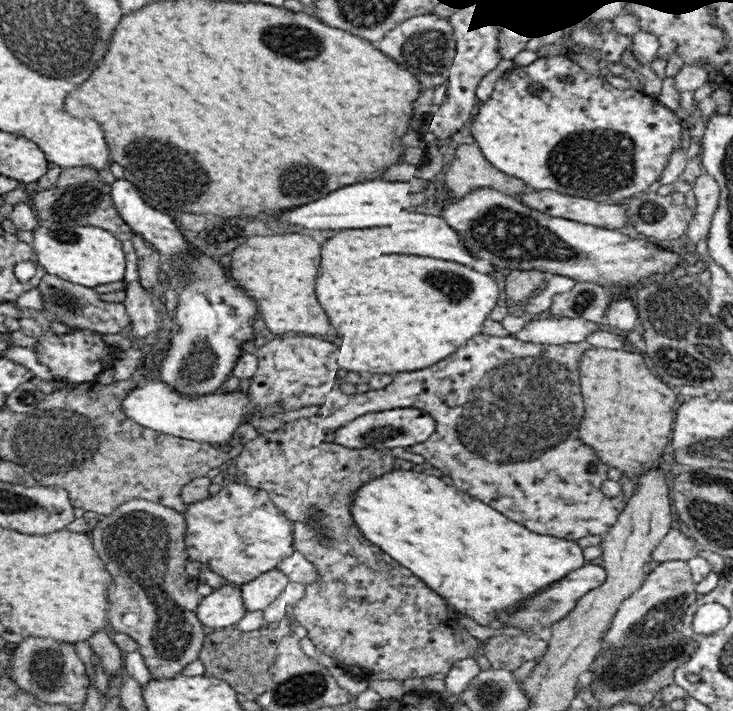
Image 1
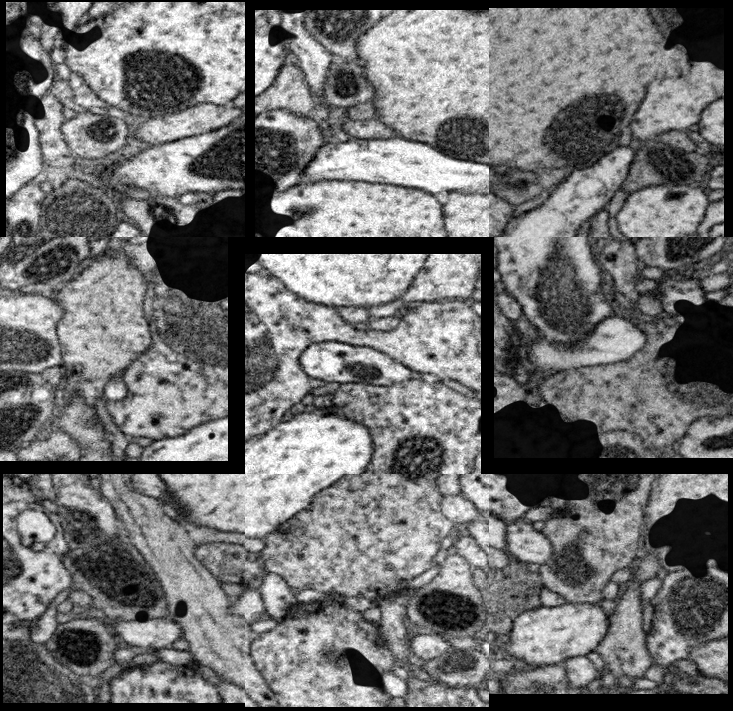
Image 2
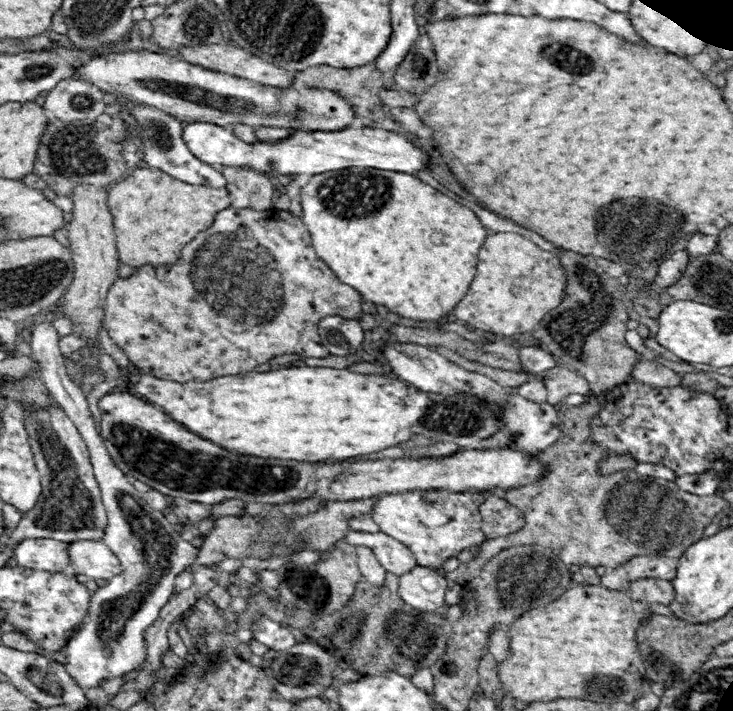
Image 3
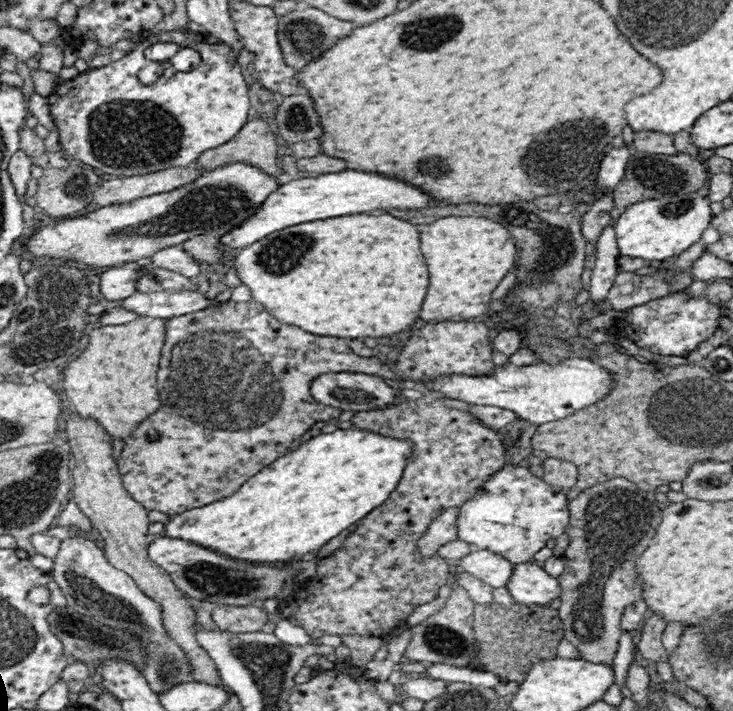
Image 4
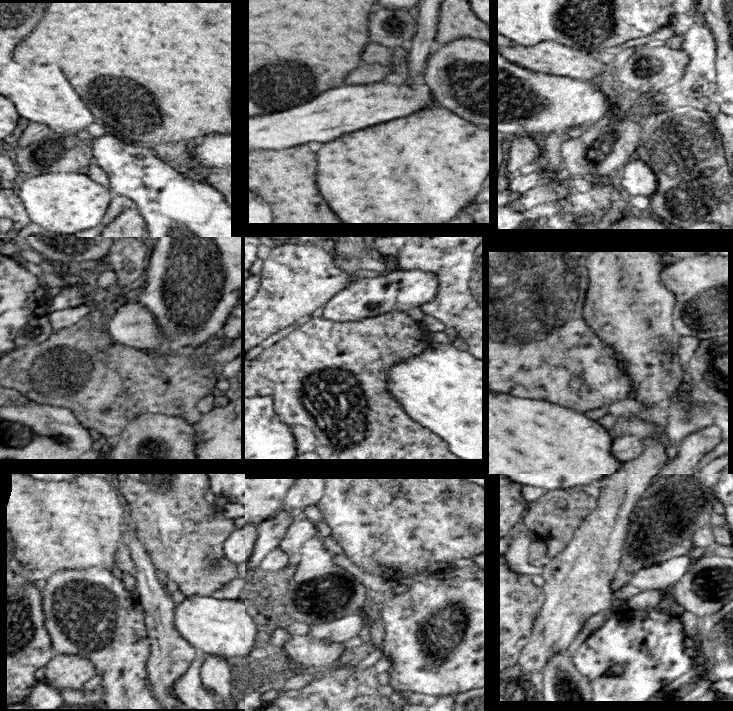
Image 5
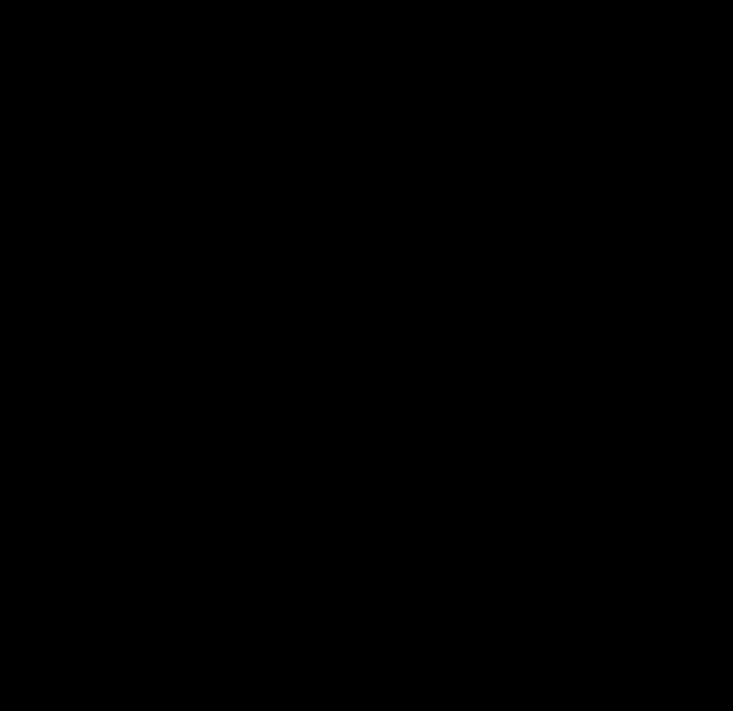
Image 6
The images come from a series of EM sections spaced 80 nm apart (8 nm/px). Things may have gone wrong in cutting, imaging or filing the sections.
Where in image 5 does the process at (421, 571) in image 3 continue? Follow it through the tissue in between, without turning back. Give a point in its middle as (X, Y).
(244, 543)

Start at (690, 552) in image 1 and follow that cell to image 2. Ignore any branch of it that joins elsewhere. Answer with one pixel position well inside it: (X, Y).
(59, 447)

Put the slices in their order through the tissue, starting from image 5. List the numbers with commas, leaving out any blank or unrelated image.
5, 2, 1, 4, 3

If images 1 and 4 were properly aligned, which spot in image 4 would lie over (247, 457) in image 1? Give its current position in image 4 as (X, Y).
(506, 439)

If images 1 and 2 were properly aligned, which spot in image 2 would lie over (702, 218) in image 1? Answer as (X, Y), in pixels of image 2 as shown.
(48, 134)

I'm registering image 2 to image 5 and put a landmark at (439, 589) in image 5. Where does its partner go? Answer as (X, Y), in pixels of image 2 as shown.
(340, 618)

